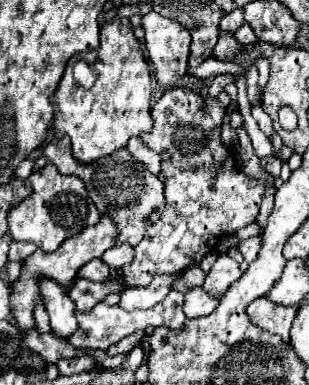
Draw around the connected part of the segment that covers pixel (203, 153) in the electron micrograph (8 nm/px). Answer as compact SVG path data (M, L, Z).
M170 88L152 108L154 128L142 134L142 142L162 156L162 174L166 176L166 210L162 218L144 234L142 242L134 248L134 260L124 270L126 286L148 286L158 274L180 274L188 266L200 266L202 258L218 246L222 236L234 234L236 230L252 224L260 210L260 200L266 184L262 180L246 176L238 164L234 152L220 138L220 124L226 108L230 106L230 96L220 94L216 98L202 98L200 94L186 88Z

